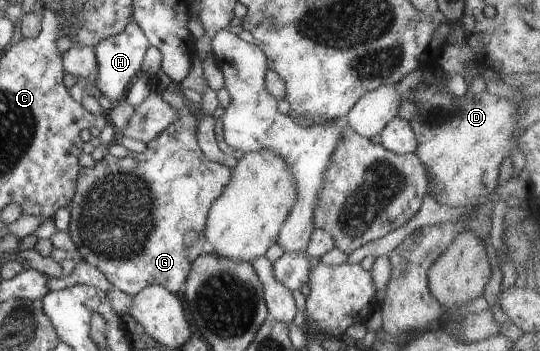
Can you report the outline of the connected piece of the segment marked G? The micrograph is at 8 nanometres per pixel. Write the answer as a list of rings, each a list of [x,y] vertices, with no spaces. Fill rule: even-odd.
[[[182,110],[179,119],[166,127],[160,134],[152,141],[146,143],[146,151],[142,153],[129,152],[124,159],[117,159],[112,155],[106,153],[106,157],[101,161],[97,161],[94,167],[80,167],[78,169],[78,177],[76,177],[76,190],[72,202],[69,206],[71,215],[69,235],[78,249],[78,253],[91,266],[96,267],[105,276],[106,279],[116,289],[128,295],[136,296],[142,289],[152,285],[162,285],[168,291],[181,295],[183,287],[186,285],[186,279],[194,261],[207,251],[207,241],[204,236],[206,230],[207,216],[212,206],[212,203],[222,195],[226,185],[229,185],[234,171],[226,165],[216,164],[214,161],[209,161],[202,154],[198,146],[197,139],[197,125],[196,117],[193,113],[187,110]]]

